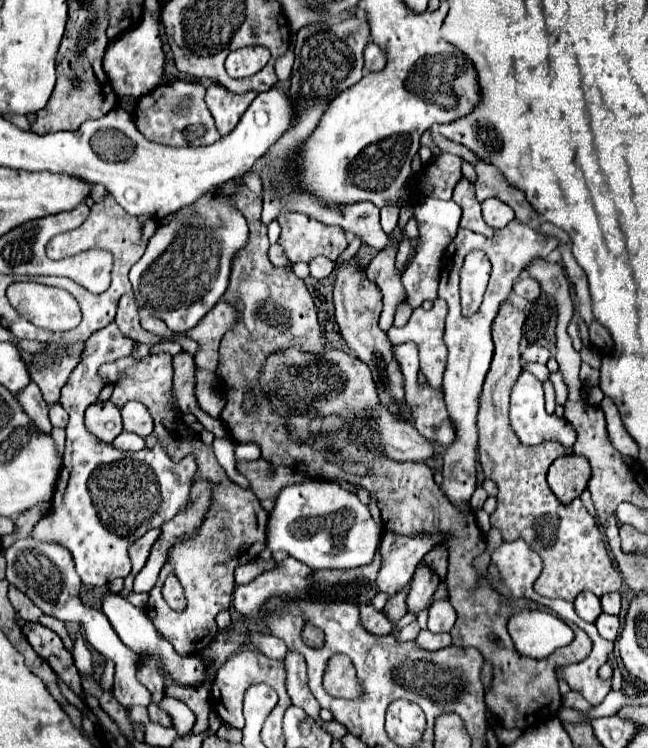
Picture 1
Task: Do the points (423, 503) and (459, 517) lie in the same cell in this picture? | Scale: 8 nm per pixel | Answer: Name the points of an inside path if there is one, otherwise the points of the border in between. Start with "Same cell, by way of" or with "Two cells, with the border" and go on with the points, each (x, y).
Same cell, by way of (441, 508)

